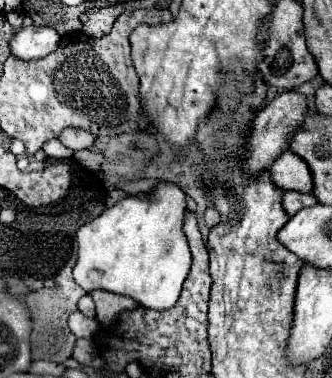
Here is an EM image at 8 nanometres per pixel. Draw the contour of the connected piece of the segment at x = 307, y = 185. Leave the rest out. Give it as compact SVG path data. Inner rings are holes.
M284 152L272 166L270 166L270 178L280 190L294 190L294 192L312 192L312 174L306 162L298 158L296 154Z

